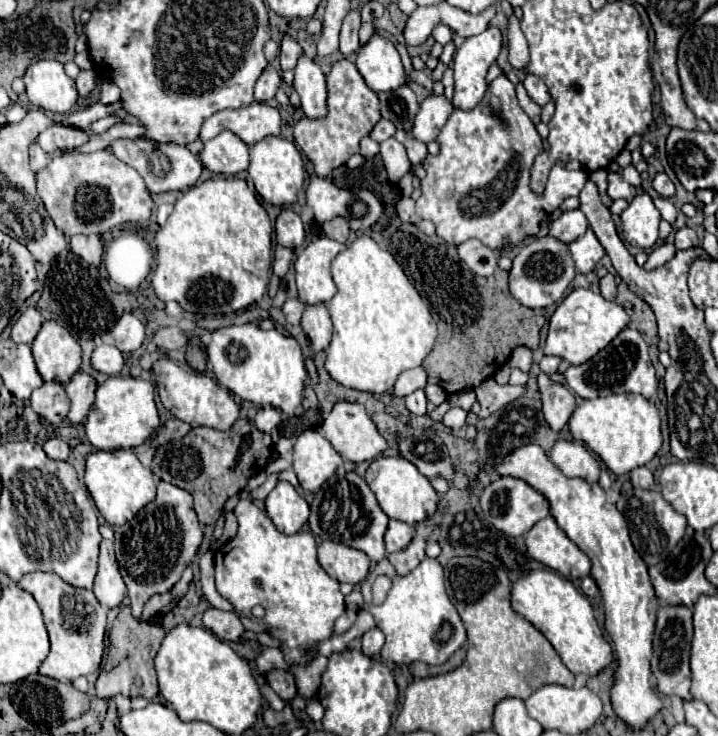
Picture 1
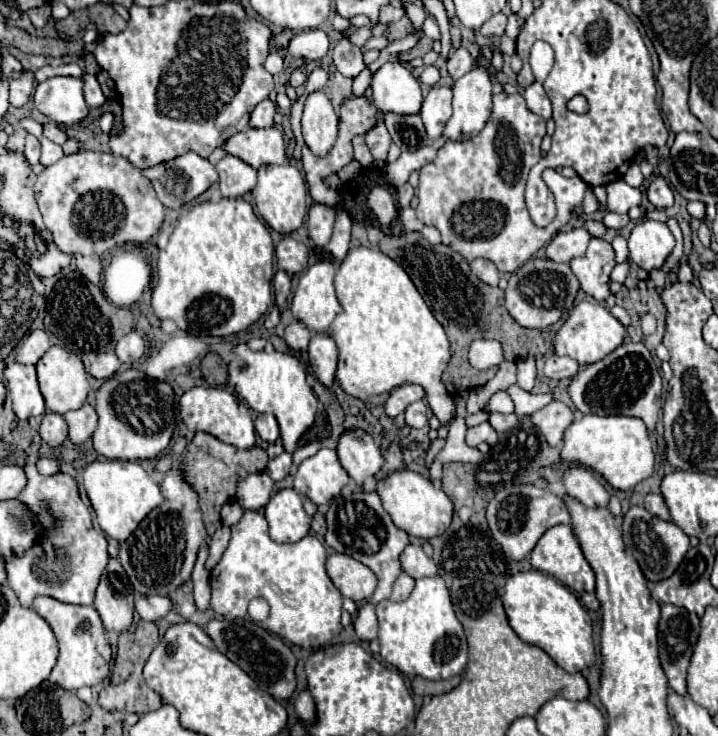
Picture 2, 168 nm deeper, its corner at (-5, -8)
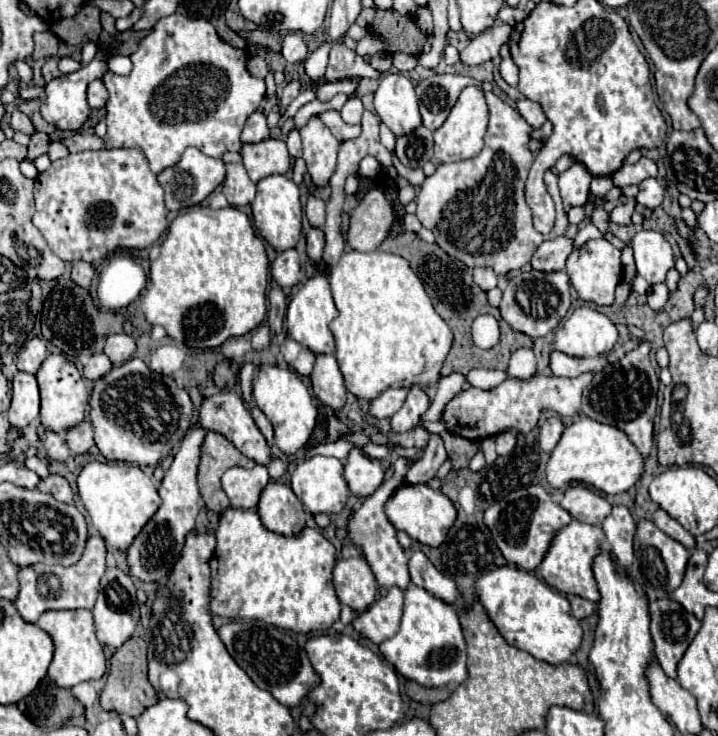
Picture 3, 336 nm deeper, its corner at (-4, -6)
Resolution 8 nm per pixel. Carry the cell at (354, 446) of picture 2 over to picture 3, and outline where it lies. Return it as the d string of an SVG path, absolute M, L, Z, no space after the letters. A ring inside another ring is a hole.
M353 448L349 452L347 464L345 464L345 480L349 484L349 490L357 498L371 496L383 482L383 466L379 460L369 458L361 450Z

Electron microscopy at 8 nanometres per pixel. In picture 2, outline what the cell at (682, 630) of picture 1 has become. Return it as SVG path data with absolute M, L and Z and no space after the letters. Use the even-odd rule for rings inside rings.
M664 604L660 618L660 662L668 678L668 686L684 696L686 676L692 652L698 642L700 622L696 614L688 614L684 608Z

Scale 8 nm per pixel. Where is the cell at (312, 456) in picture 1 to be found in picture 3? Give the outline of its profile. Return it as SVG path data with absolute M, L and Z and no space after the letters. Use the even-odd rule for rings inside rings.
M313 456L297 464L297 468L291 474L291 490L297 494L297 498L303 502L305 512L309 514L337 514L343 510L347 498L349 498L349 488L343 478L343 464L337 458L327 458L327 456Z

